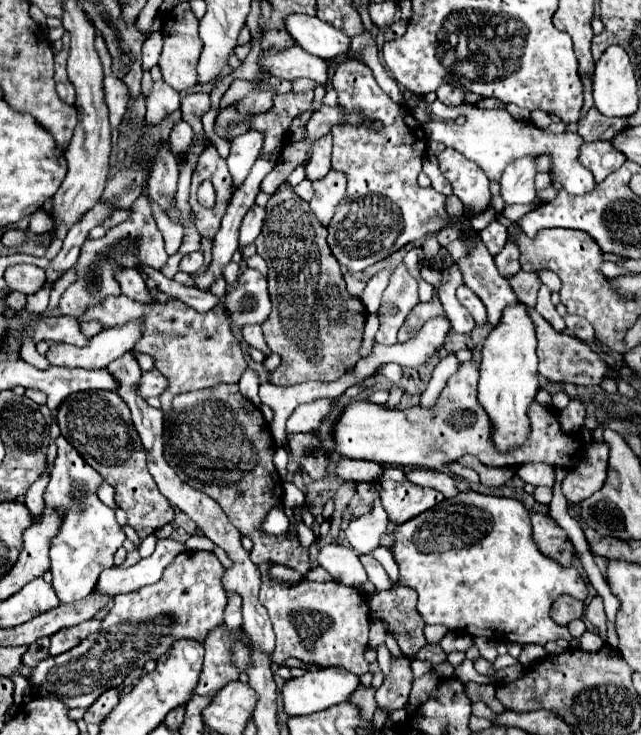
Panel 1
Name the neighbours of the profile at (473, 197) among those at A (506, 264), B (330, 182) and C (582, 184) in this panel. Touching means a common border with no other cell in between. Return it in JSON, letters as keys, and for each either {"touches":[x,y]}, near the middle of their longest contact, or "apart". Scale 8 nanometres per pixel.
{"A":"apart","B":"apart","C":{"touches":[472,161]}}

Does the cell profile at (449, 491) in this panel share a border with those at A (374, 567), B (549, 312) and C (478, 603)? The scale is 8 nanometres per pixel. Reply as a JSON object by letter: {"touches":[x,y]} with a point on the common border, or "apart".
{"A":"apart","B":"apart","C":{"touches":[452,496]}}

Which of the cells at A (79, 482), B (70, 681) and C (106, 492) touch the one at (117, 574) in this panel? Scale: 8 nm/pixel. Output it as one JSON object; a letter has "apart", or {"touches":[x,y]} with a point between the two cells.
{"A":{"touches":[99,577]},"B":{"touches":[154,582]},"C":"apart"}

